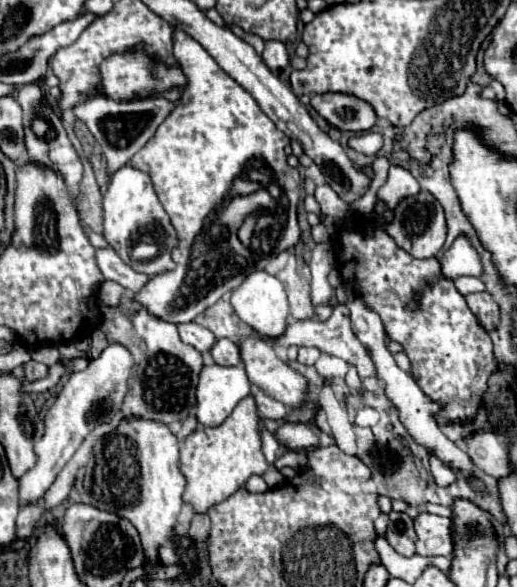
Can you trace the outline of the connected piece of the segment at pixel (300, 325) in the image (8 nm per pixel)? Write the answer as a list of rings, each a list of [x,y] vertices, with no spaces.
[[[341,284],[341,286],[337,286],[337,300],[339,300],[339,304],[335,306],[335,310],[333,310],[333,314],[331,314],[331,318],[329,318],[327,322],[315,322],[315,320],[305,320],[305,322],[303,322],[303,320],[299,320],[299,322],[287,326],[287,330],[283,332],[283,338],[263,338],[263,340],[271,342],[271,344],[277,344],[277,346],[285,346],[285,348],[289,348],[289,346],[293,346],[293,344],[297,344],[297,346],[315,346],[315,348],[319,348],[321,352],[339,356],[339,358],[343,358],[345,362],[357,366],[357,372],[359,372],[361,378],[375,376],[375,366],[373,366],[371,356],[367,354],[367,350],[363,348],[363,344],[355,338],[355,334],[353,334],[353,330],[351,330],[349,310],[347,310],[347,306],[345,306],[345,302],[351,298],[351,294],[353,294],[351,284]]]

